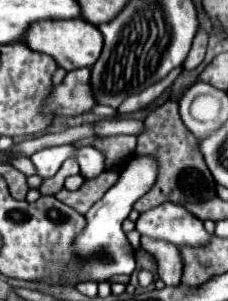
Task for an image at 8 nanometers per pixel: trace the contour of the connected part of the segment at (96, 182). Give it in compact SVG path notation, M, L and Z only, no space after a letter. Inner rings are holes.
M105 170L105 174L99 174L97 178L93 180L85 180L83 186L75 192L69 192L69 190L59 190L55 196L65 202L67 206L71 206L73 210L77 210L79 214L85 214L115 182L117 182L119 174L117 172L109 172Z

